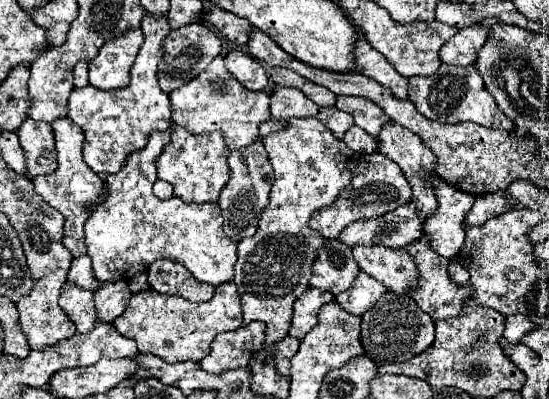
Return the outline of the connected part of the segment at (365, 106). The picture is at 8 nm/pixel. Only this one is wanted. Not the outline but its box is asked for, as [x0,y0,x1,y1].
[336,96,388,138]

